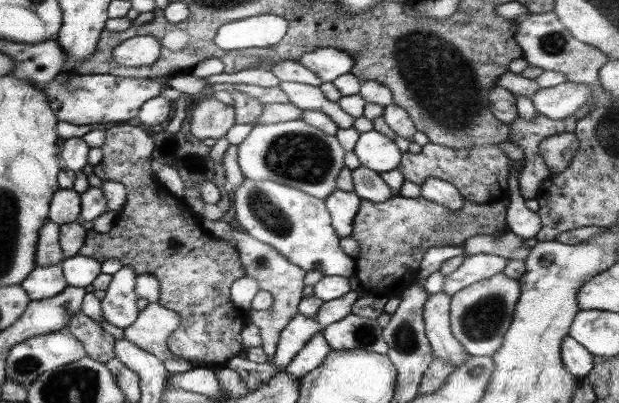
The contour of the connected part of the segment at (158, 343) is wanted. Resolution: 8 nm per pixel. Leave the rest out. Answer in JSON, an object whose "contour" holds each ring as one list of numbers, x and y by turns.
{"contour":[[158,302,148,303,138,318,124,329,124,339,134,342,162,362,170,358,178,360,179,357,167,347,167,335,179,326,180,321,178,313,160,306]]}

